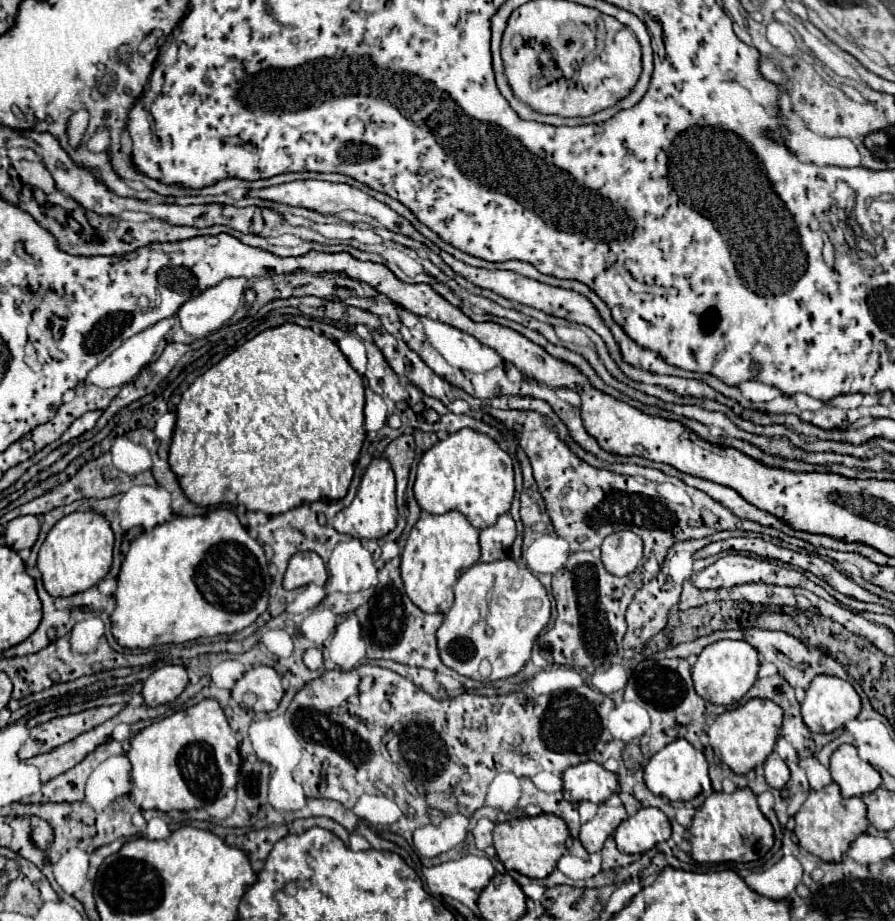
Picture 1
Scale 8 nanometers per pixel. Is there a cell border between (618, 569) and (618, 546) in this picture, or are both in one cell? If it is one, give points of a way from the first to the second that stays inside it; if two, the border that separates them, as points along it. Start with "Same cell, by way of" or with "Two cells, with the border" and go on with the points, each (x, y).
Same cell, by way of (618, 558)

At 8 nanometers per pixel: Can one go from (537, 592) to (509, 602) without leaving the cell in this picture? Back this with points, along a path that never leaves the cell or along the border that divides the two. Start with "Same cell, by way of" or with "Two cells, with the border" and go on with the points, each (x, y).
Same cell, by way of (523, 593)

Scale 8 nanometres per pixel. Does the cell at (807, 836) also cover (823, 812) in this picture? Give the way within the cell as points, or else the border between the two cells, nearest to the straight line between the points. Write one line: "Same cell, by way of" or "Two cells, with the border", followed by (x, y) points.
Same cell, by way of (815, 826)

